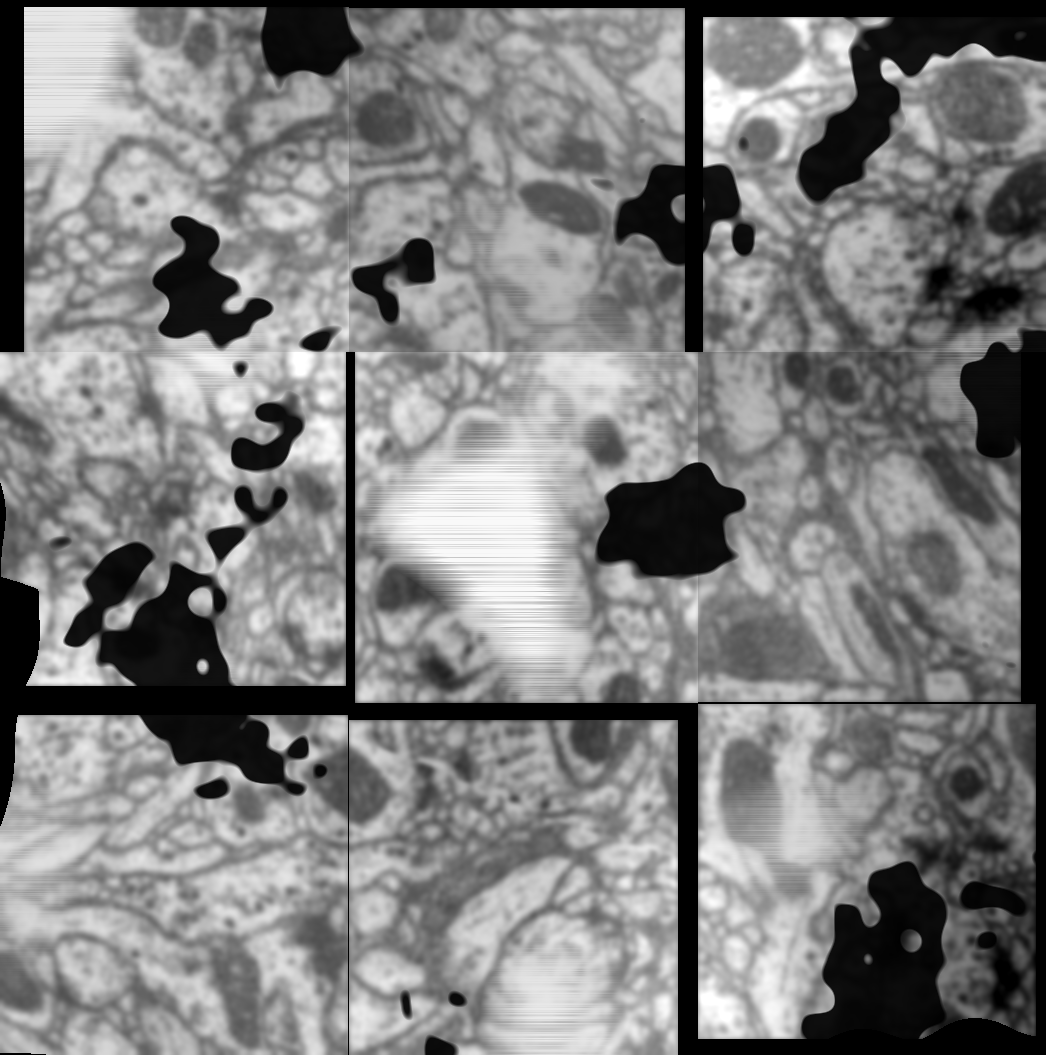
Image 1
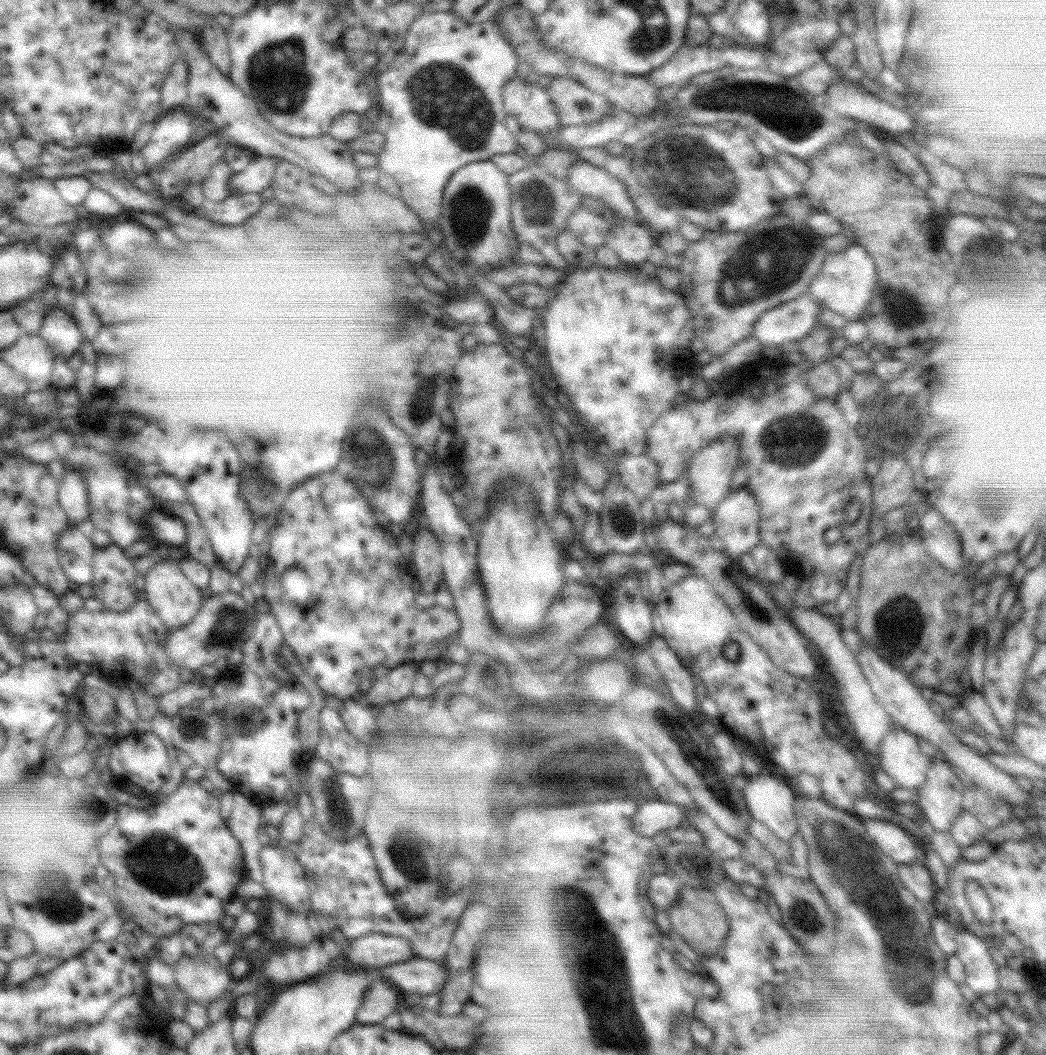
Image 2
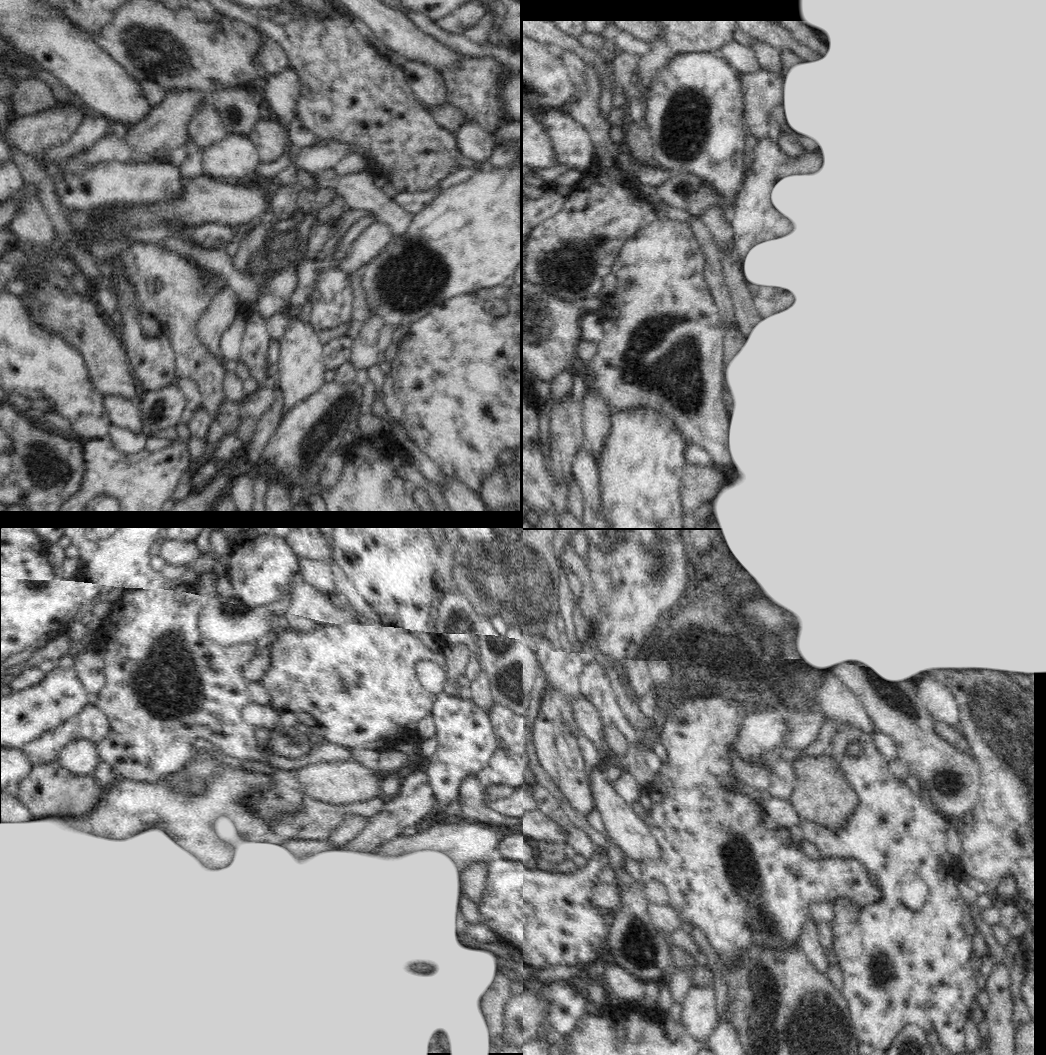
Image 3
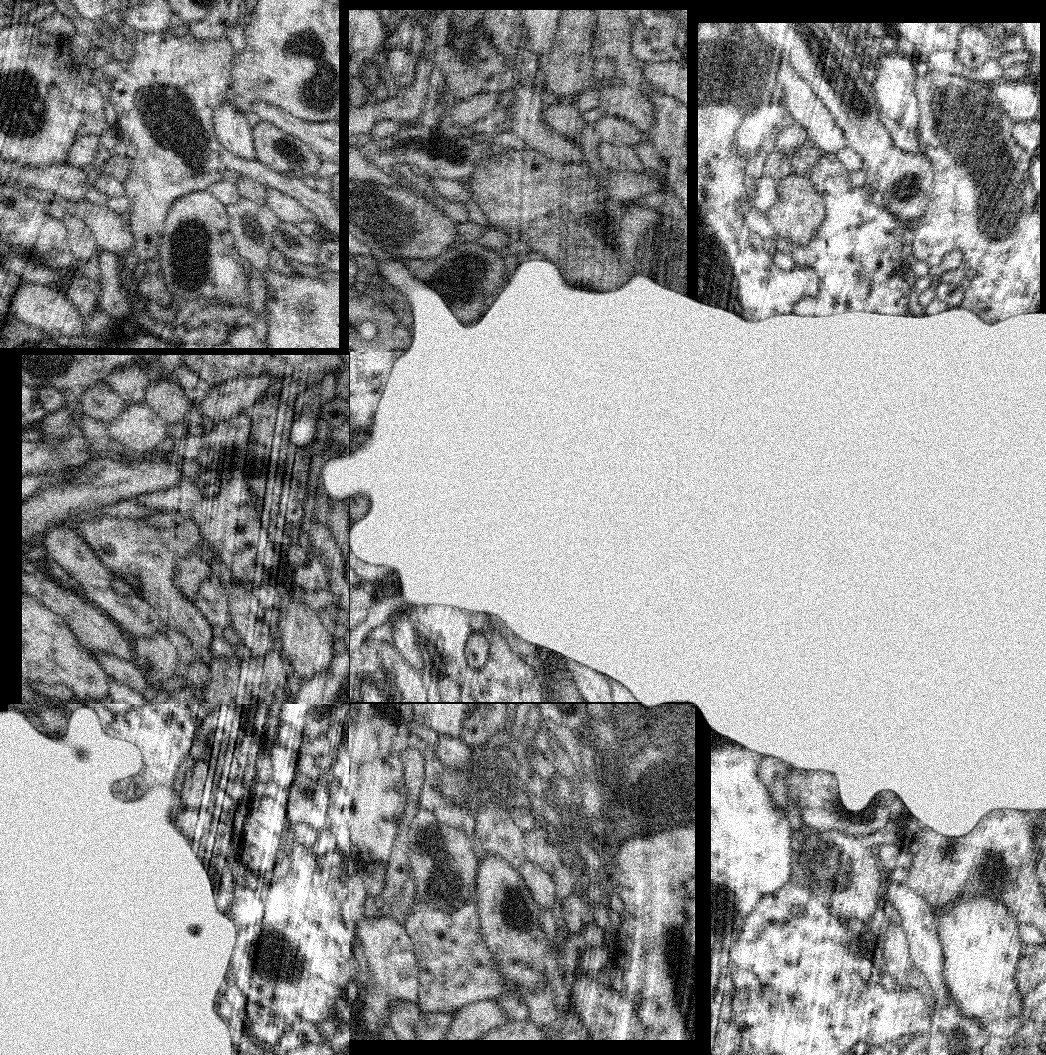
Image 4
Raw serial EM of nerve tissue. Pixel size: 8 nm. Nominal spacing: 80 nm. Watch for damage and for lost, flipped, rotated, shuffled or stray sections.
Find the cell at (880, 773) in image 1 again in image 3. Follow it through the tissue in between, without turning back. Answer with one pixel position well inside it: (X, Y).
(822, 795)

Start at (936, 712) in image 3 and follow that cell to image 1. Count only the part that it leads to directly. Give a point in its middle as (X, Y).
(950, 691)

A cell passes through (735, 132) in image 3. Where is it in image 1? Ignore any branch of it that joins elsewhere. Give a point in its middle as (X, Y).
(763, 143)

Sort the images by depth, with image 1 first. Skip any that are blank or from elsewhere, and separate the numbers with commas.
1, 2, 4, 3

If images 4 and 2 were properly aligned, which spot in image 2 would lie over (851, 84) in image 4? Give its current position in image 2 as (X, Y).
(728, 794)

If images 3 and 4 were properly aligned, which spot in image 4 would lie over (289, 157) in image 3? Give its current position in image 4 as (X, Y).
(195, 414)

